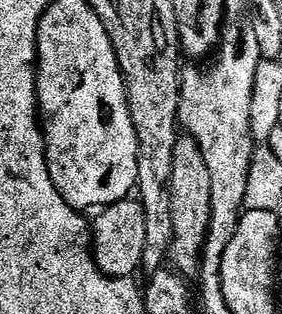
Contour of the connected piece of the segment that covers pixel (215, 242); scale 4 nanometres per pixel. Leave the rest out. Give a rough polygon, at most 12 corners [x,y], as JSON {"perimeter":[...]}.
{"perimeter":[[255,66],[180,73],[178,123],[211,177],[207,290],[244,207]]}

